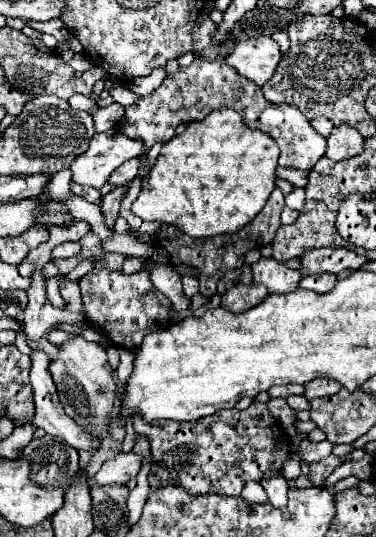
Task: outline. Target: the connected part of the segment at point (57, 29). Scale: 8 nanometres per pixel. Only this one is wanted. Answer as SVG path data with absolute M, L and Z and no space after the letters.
M61 18L47 20L47 22L35 22L35 20L31 20L31 22L27 22L27 24L29 24L31 28L35 28L35 30L39 30L39 32L45 32L45 34L55 36L55 40L57 40L59 44L65 44L65 38L67 38L67 34L69 34L69 30L67 30L67 26L63 24Z

